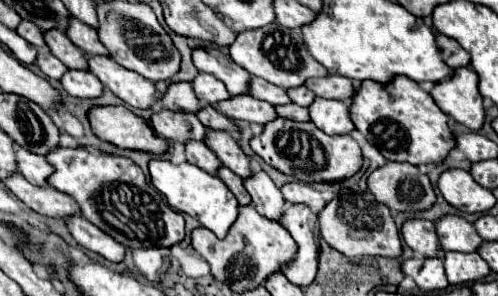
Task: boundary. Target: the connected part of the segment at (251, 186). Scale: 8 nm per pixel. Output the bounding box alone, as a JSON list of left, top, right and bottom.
[243,172,285,220]

